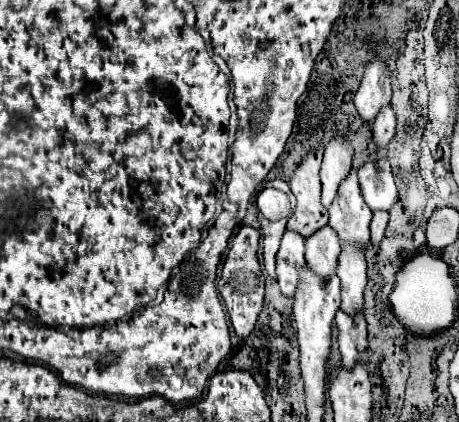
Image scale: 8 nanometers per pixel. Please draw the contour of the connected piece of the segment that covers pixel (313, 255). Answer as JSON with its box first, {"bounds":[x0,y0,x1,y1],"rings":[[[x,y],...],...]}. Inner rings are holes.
{"bounds":[306,226,340,280],"rings":[[[330,226],[320,228],[316,234],[312,234],[306,240],[306,262],[308,262],[308,268],[316,276],[320,276],[324,280],[334,276],[338,256],[340,256],[338,236]]]}

